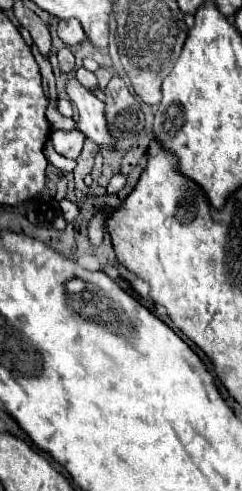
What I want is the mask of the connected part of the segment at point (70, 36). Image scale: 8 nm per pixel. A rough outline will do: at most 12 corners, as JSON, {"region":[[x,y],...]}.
{"region":[[61,20],[57,34],[67,46],[85,40],[79,20]]}

